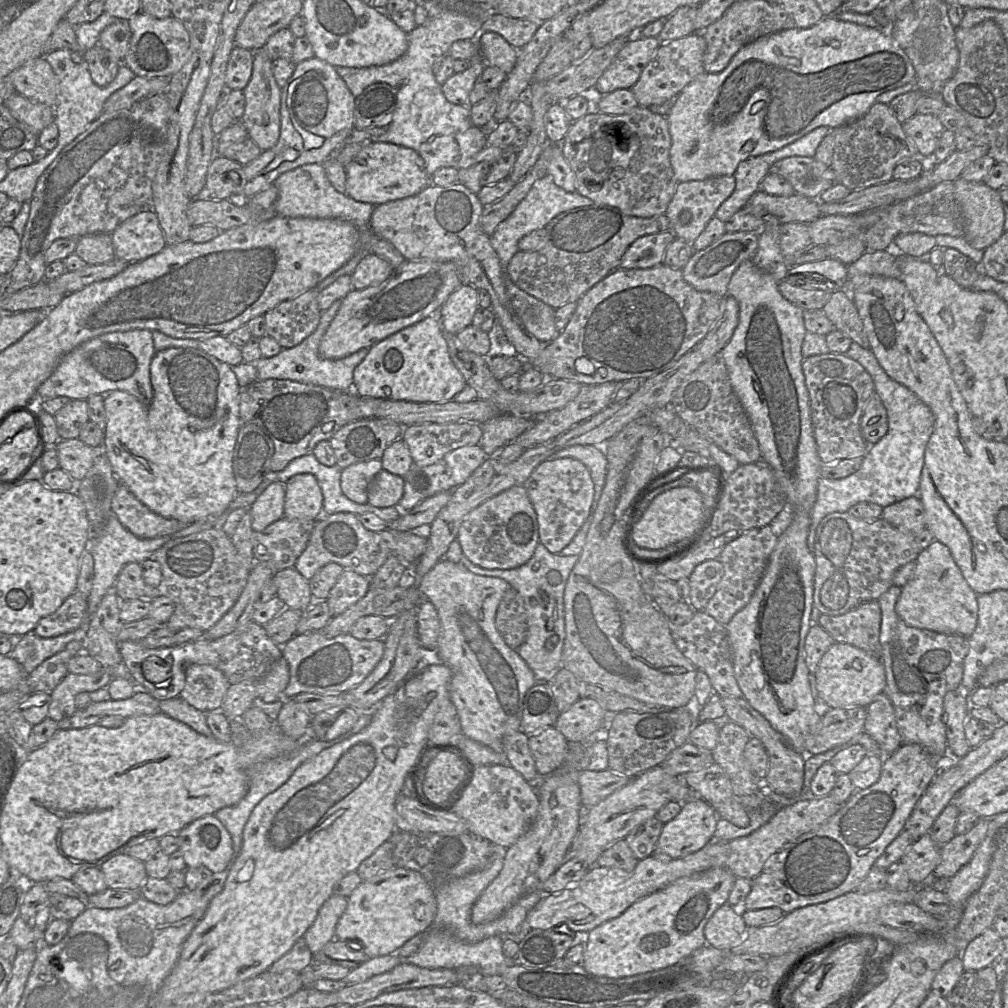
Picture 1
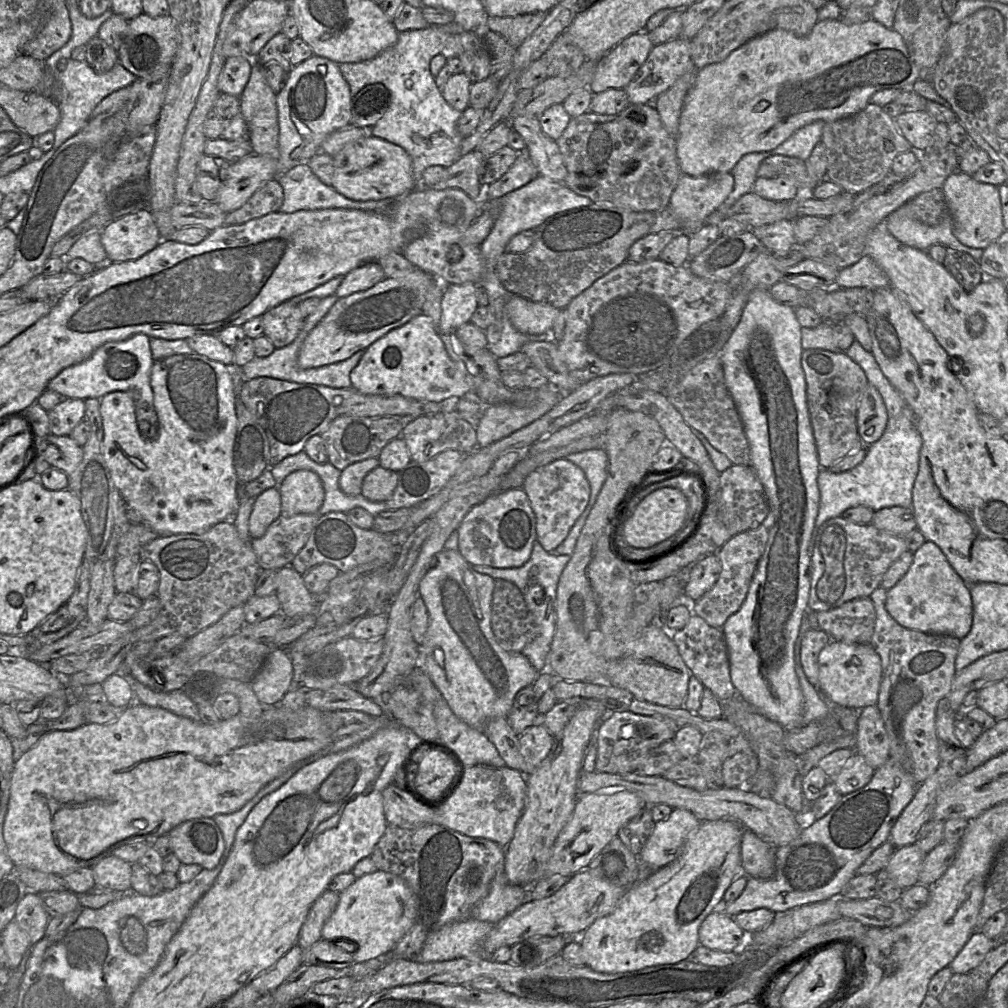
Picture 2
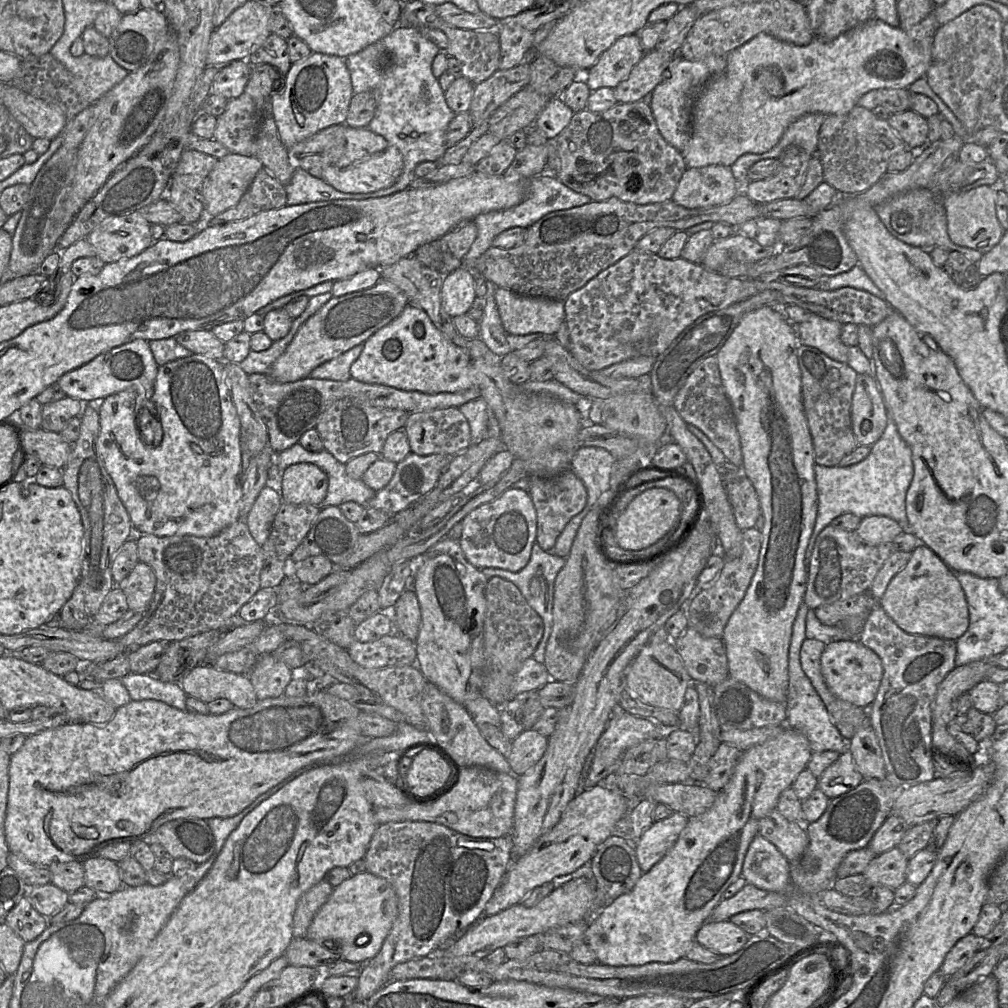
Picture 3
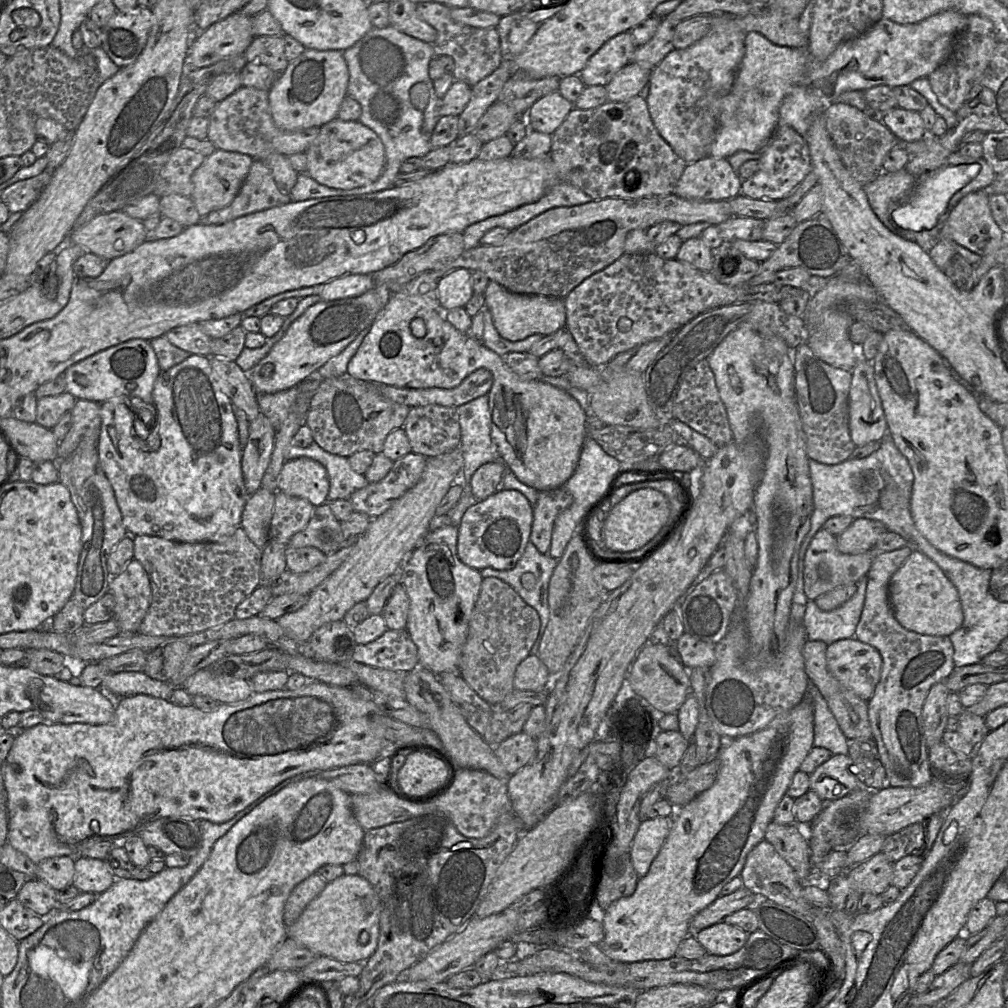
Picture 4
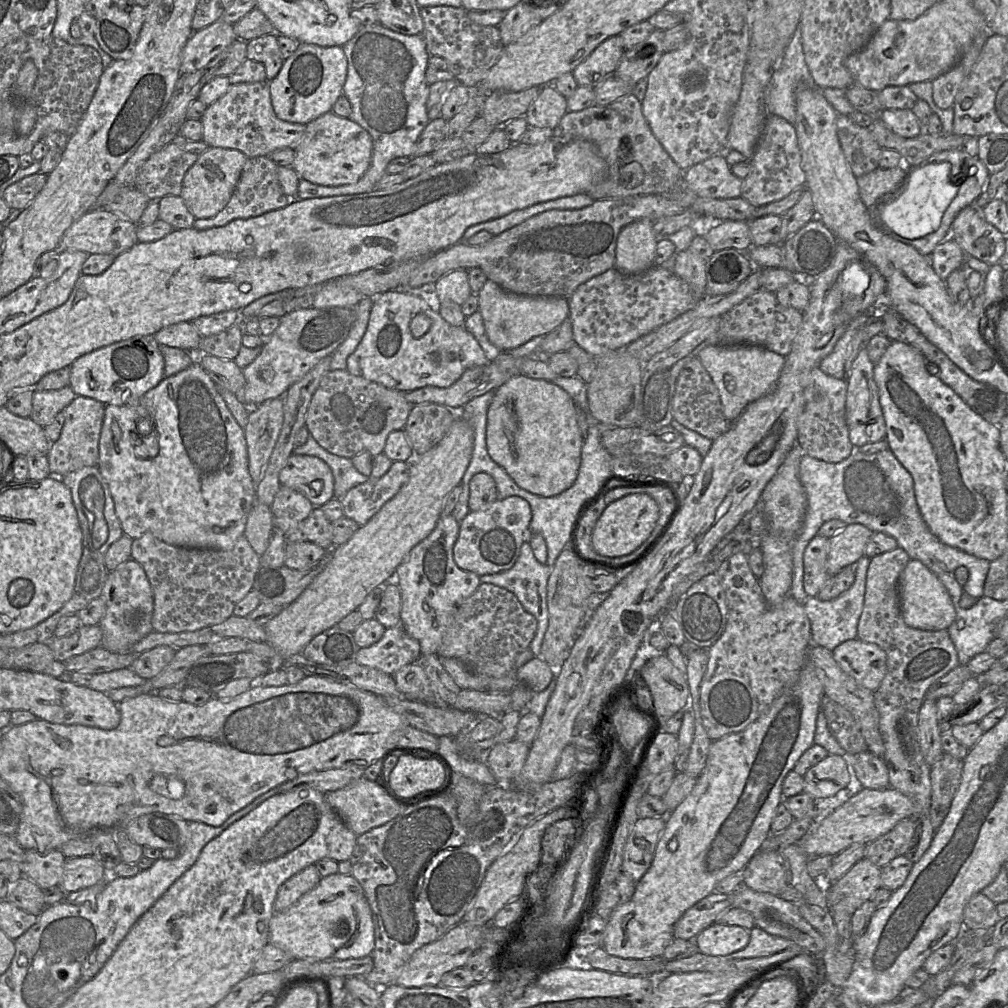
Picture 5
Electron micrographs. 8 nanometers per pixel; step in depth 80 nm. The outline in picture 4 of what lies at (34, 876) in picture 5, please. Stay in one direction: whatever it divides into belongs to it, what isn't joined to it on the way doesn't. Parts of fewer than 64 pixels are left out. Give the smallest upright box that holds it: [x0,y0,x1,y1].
[37,856,75,890]

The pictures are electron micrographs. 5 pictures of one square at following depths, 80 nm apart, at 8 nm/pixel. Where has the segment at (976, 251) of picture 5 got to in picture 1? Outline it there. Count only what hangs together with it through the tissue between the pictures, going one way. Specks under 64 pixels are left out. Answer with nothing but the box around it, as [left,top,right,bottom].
[954,177,1004,250]

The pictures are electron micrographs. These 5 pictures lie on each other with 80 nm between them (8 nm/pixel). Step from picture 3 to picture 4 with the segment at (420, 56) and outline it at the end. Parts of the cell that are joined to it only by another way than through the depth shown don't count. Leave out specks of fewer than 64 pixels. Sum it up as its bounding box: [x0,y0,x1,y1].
[289,26,441,202]

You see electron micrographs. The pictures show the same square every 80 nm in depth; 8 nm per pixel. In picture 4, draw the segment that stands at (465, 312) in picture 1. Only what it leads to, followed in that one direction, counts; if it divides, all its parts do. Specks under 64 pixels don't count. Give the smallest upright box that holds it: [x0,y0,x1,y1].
[437,269,473,310]

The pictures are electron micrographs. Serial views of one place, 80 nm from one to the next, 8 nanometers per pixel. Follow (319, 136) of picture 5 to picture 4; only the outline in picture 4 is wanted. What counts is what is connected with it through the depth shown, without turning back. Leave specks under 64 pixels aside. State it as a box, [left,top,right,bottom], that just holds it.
[306,118,385,190]

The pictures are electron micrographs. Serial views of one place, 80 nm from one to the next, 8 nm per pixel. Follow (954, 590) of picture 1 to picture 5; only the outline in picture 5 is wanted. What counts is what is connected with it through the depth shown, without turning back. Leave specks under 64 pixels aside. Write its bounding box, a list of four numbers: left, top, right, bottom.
[898,559,956,631]

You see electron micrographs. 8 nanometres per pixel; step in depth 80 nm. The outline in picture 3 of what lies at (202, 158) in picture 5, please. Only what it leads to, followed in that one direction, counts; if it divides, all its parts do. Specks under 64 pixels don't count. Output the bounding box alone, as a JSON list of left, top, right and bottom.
[199,153,262,217]

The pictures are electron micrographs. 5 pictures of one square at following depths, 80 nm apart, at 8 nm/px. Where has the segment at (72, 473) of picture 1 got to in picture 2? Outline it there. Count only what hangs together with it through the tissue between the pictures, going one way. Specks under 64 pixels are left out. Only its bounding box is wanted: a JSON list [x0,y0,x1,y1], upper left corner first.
[32,431,83,475]

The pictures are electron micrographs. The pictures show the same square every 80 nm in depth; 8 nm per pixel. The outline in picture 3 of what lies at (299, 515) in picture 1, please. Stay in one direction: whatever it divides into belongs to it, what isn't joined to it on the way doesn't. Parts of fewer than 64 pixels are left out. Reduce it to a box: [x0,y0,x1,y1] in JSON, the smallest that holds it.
[282,463,327,508]

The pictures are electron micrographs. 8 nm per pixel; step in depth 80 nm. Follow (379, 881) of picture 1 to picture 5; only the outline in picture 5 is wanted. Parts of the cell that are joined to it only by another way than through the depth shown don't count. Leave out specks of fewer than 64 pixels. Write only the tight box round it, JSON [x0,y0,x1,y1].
[269,874,375,960]

